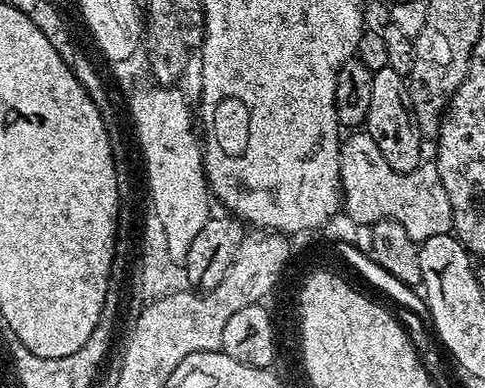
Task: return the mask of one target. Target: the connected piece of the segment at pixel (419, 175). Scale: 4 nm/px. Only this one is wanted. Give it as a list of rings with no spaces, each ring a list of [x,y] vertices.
[[[350,133],[350,135],[341,140],[342,152],[340,153],[340,181],[342,182],[342,202],[344,215],[354,223],[366,223],[373,225],[379,223],[382,219],[394,219],[404,229],[408,229],[408,237],[412,237],[414,242],[421,245],[428,237],[437,235],[451,234],[454,218],[452,217],[452,205],[448,201],[448,193],[440,181],[440,173],[433,162],[423,162],[422,166],[417,167],[415,171],[400,173],[384,161],[384,153],[376,149],[376,141],[365,133]]]

